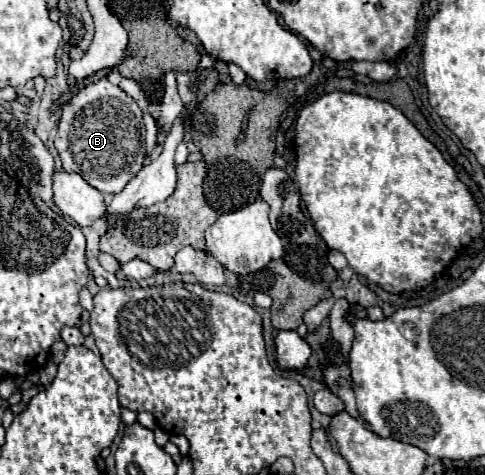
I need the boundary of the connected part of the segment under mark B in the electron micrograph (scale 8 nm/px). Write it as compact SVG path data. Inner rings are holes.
M108 77L84 87L68 103L62 105L58 133L54 145L60 153L62 167L68 173L78 173L86 183L102 193L120 193L144 165L144 119L138 103L126 95Z

